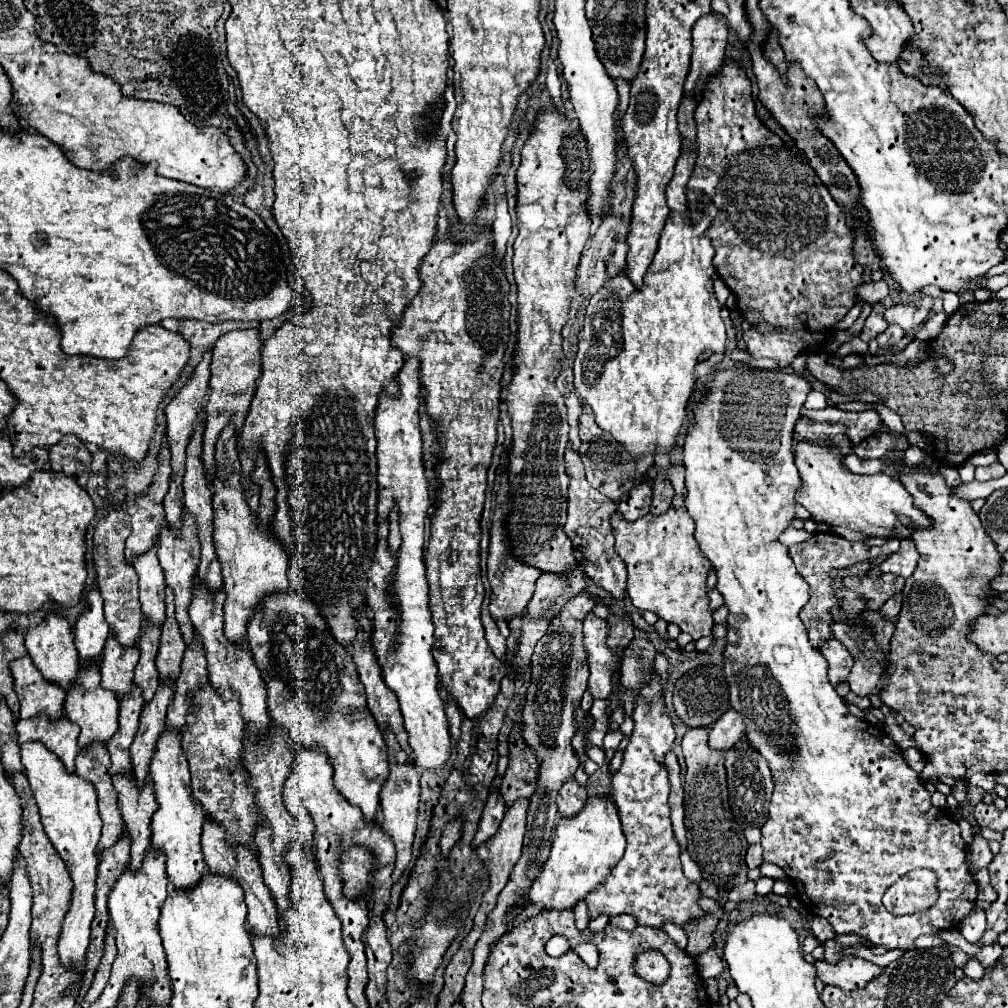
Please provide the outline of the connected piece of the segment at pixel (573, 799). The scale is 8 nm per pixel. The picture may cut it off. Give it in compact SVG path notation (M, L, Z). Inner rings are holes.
M570 779L562 785L562 789L558 793L558 799L556 799L558 813L562 817L572 817L574 813L578 813L584 807L586 799L588 799L586 787L580 787L576 779Z

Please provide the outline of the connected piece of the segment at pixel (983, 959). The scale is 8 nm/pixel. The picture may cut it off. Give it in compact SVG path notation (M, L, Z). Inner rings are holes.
M996 943L996 945L988 945L988 947L984 947L982 951L978 951L978 955L974 955L974 959L978 959L984 969L994 967L1000 957L1002 957L1002 947L1000 947L998 943Z

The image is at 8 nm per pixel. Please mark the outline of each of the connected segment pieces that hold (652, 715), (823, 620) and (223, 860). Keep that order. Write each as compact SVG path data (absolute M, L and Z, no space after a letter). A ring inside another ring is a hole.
M652 665L652 679L650 683L642 685L638 689L636 701L634 701L634 731L630 735L630 743L624 751L624 763L622 767L614 773L612 779L612 791L610 797L614 799L614 803L618 805L620 811L620 821L622 821L622 829L626 833L626 853L622 855L622 859L618 861L618 865L610 871L610 875L586 897L588 903L588 913L590 917L598 917L598 915L620 915L620 913L628 913L632 917L636 917L638 925L648 925L648 927L662 927L666 921L672 921L676 925L686 925L686 921L690 921L692 917L700 917L704 915L704 911L698 907L698 897L702 895L698 885L692 883L690 879L684 877L682 873L682 865L680 865L680 845L672 833L672 825L670 825L670 809L668 809L668 793L670 793L670 785L668 785L668 771L664 769L664 755L672 749L674 743L674 725L672 719L668 715L666 703L664 703L664 687L660 683L660 675L656 673L654 665Z
M814 533L808 541L800 543L800 545L792 545L788 551L790 551L790 557L798 569L798 573L804 577L804 581L808 583L810 587L810 599L808 603L802 607L800 611L800 619L802 623L806 625L808 629L808 637L810 637L810 643L812 647L820 647L828 637L832 637L830 633L830 609L838 605L836 597L834 597L834 589L832 589L832 579L828 577L828 573L832 569L844 569L848 565L854 565L858 561L868 561L872 557L880 557L880 555L890 555L892 551L898 549L898 543L896 539L888 539L884 545L880 547L872 547L872 545L866 545L866 543L850 543L846 541L844 537L838 537L834 533Z
M206 817L204 829L202 829L202 851L206 865L212 873L228 875L238 879L240 887L244 889L246 905L248 905L248 923L252 927L252 933L262 933L262 935L276 935L278 933L278 907L270 895L270 889L262 881L262 867L258 863L258 853L254 853L252 847L242 847L242 845L228 845L226 843L226 829L218 825L212 817Z

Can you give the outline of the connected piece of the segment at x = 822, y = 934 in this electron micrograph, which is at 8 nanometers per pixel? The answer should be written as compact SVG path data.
M818 915L810 917L810 929L812 929L814 937L816 937L820 943L824 943L824 941L828 941L828 939L834 939L834 937L836 937L834 929L830 927L830 923L828 923L824 917L818 917Z

